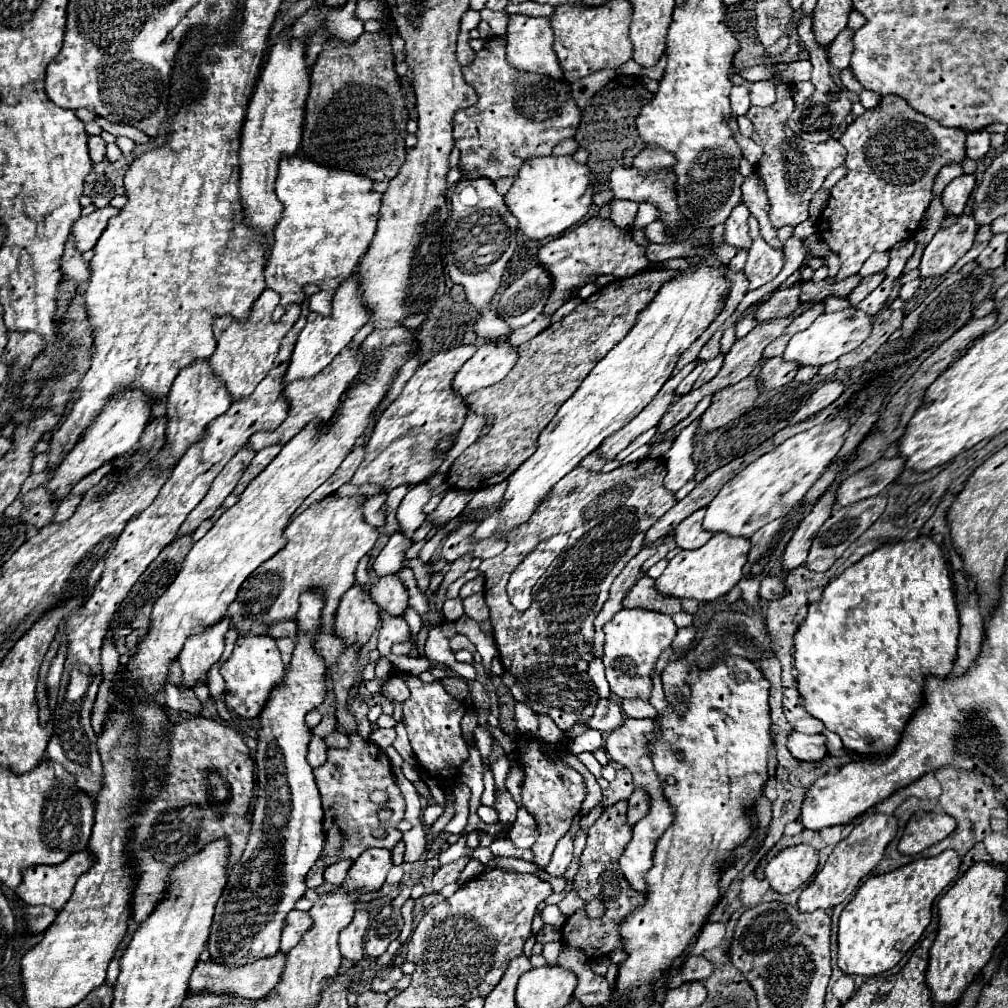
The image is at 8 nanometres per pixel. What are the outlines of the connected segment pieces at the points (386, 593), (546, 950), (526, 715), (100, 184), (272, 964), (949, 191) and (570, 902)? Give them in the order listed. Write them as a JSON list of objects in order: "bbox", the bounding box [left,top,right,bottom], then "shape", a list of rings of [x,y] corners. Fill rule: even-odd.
[{"bbox":[369,574,409,616],"shape":[[[397,574],[379,578],[379,582],[371,586],[369,594],[371,594],[373,602],[391,616],[399,616],[399,614],[403,616],[407,610],[409,594],[407,594],[407,588],[403,586],[403,582],[397,578]]]},{"bbox":[542,941,562,965],"shape":[[[555,941],[544,944],[542,955],[546,959],[547,964],[553,965],[556,963],[561,947],[562,947],[561,941]]]},{"bbox":[515,702,537,734],"shape":[[[515,702],[515,722],[517,722],[519,732],[523,732],[523,734],[535,734],[537,732],[537,716],[523,702]]]},{"bbox":[85,172,115,208],"shape":[[[91,172],[85,178],[85,194],[93,198],[93,204],[97,208],[103,208],[103,206],[109,206],[111,198],[115,196],[115,186],[105,174]]]},{"bbox":[189,952,287,1000],"shape":[[[277,952],[275,956],[265,956],[259,958],[251,964],[245,966],[225,966],[223,964],[215,964],[213,960],[199,960],[199,964],[195,966],[193,974],[191,974],[191,982],[189,982],[189,992],[223,992],[223,994],[231,994],[231,996],[243,996],[243,998],[251,998],[257,1000],[259,996],[267,996],[267,992],[271,992],[271,988],[275,988],[275,980],[279,980],[279,976],[283,974],[283,960],[287,960],[285,952]]]},{"bbox":[941,174,975,216],"shape":[[[963,174],[963,176],[955,178],[955,180],[943,190],[943,196],[941,196],[945,210],[947,210],[949,214],[959,216],[959,214],[963,212],[967,200],[969,200],[969,194],[971,194],[973,186],[975,186],[975,176],[973,176],[973,174]]]},{"bbox":[559,890,585,918],"shape":[[[571,890],[571,892],[567,892],[567,896],[559,902],[559,908],[561,908],[561,912],[563,912],[563,916],[565,918],[569,918],[571,914],[575,914],[579,908],[583,908],[585,906],[585,902],[581,900],[581,896],[577,894],[577,890]]]}]

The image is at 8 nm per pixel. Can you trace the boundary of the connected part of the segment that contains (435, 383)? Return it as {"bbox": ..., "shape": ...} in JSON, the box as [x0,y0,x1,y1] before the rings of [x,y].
{"bbox":[351,346,477,492],"shape":[[[455,346],[435,354],[415,370],[399,398],[377,418],[373,434],[365,444],[365,458],[353,474],[351,484],[377,484],[383,492],[389,492],[401,484],[419,484],[439,470],[447,458],[447,454],[437,450],[439,440],[455,436],[467,418],[467,406],[453,390],[453,376],[475,350],[477,346]]]}

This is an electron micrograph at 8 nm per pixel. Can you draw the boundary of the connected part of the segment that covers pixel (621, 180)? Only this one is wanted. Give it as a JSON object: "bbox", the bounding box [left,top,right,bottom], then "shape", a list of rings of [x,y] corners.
{"bbox":[611,166,683,230],"shape":[[[617,166],[611,172],[611,190],[615,198],[653,202],[661,212],[659,218],[665,220],[669,230],[679,228],[683,222],[675,200],[675,176],[669,170],[657,170],[643,176],[633,166]]]}

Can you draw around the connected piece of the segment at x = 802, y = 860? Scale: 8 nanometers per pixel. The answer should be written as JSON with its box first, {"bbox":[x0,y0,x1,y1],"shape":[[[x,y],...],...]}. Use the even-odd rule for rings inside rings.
{"bbox":[765,846,819,894],"shape":[[[793,846],[779,852],[765,868],[765,878],[779,894],[789,894],[807,884],[819,864],[819,854],[811,846]]]}

